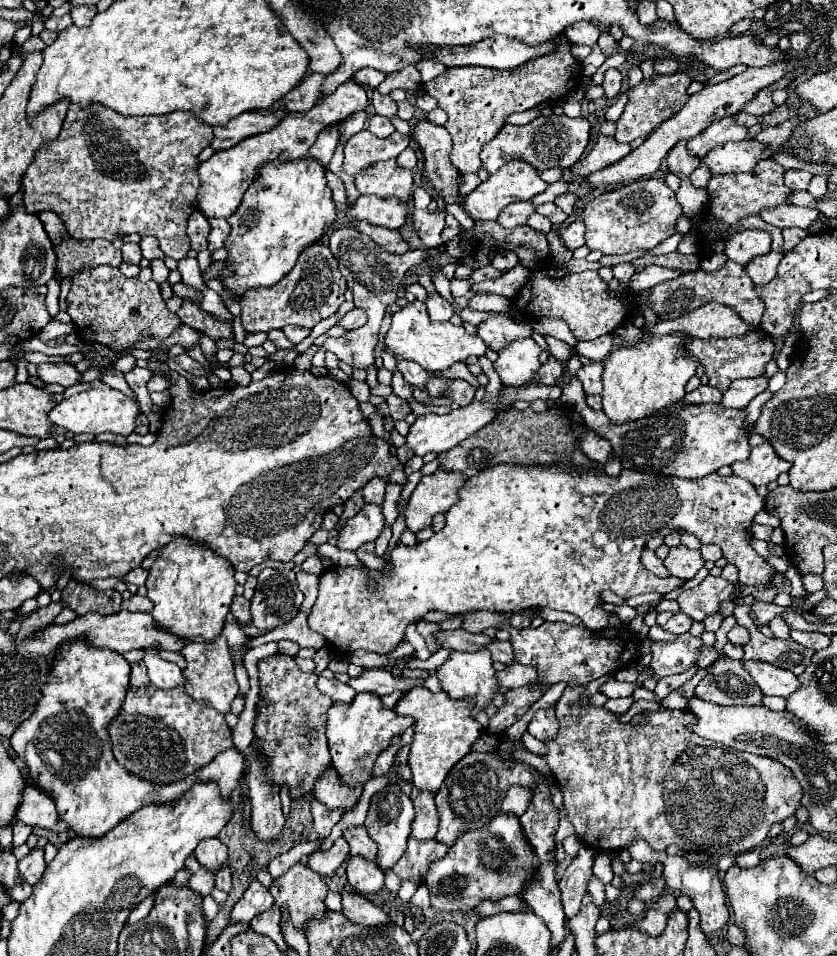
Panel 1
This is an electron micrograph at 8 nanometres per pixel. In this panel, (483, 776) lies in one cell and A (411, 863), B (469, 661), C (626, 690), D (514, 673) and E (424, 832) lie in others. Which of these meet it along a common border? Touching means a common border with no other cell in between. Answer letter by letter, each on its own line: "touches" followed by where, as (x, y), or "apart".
A: touches (442, 842)
B: apart
C: apart
D: apart
E: touches (437, 814)

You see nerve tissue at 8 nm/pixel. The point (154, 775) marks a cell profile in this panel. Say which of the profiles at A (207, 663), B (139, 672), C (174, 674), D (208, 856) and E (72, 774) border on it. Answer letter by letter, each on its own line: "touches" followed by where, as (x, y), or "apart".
A: touches (201, 701)
B: touches (140, 686)
C: touches (165, 688)
D: apart
E: touches (136, 774)

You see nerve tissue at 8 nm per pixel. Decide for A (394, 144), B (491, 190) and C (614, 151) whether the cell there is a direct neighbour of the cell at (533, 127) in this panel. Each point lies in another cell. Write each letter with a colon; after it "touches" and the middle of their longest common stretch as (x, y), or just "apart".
A: apart
B: touches (518, 159)
C: touches (573, 165)

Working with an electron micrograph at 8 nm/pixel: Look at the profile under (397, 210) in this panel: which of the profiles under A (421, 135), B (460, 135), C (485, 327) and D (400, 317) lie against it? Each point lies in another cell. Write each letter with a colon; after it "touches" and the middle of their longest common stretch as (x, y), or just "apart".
A: apart
B: apart
C: apart
D: apart

